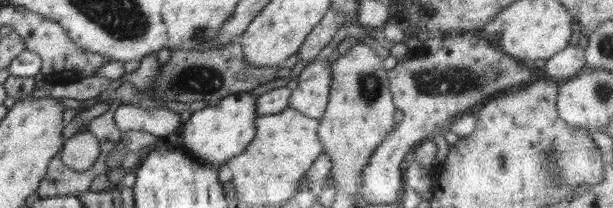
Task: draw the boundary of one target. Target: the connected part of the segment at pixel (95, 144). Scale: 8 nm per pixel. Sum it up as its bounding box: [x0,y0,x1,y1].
[60,130,100,172]

